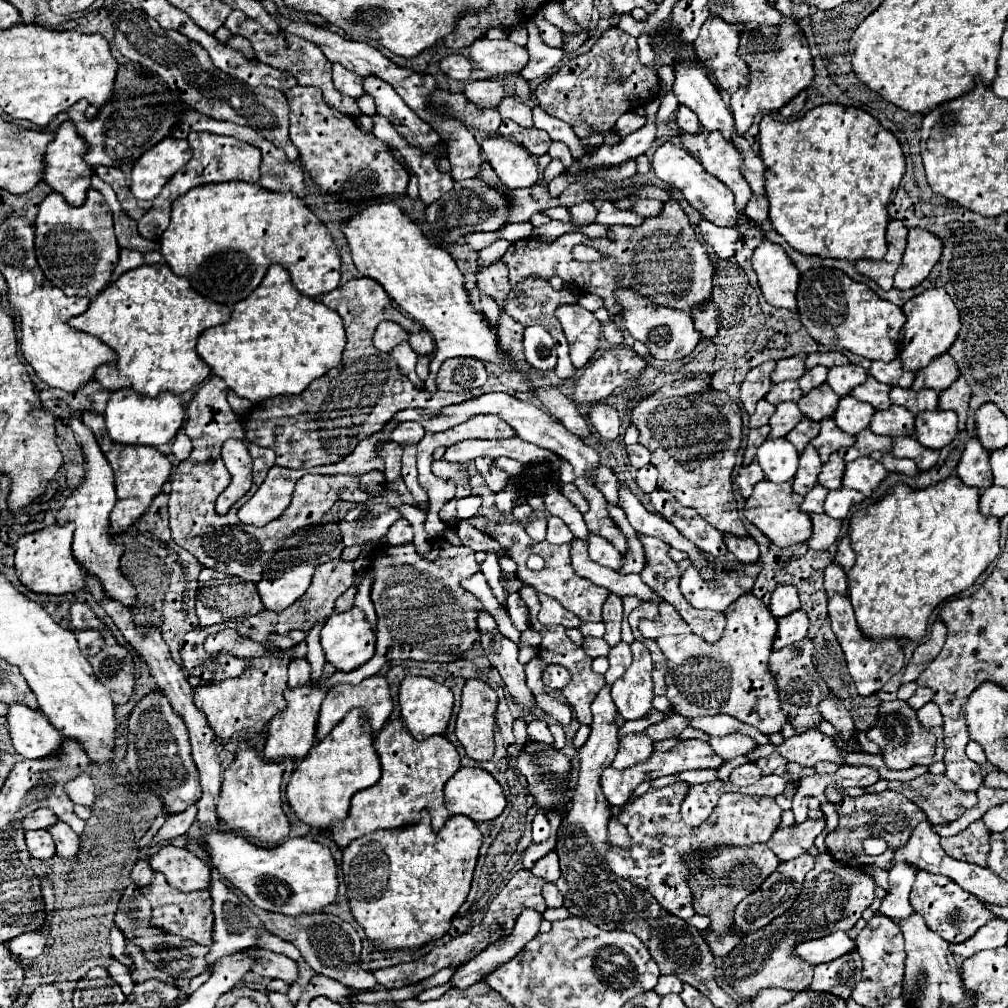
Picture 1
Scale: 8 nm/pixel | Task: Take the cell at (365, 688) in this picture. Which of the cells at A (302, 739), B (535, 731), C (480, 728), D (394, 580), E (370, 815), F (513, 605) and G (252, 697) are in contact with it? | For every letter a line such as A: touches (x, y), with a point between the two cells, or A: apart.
A: touches (319, 713)
B: apart
C: apart
D: touches (354, 684)
E: touches (382, 727)
F: apart
G: apart

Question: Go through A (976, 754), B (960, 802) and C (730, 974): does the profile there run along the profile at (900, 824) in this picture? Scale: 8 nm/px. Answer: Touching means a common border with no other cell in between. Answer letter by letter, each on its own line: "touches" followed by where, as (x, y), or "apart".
A: apart
B: touches (910, 800)
C: touches (841, 862)

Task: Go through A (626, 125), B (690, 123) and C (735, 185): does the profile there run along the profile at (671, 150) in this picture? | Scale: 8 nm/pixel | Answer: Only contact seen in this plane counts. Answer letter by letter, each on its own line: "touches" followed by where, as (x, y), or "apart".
A: apart
B: apart
C: touches (714, 176)

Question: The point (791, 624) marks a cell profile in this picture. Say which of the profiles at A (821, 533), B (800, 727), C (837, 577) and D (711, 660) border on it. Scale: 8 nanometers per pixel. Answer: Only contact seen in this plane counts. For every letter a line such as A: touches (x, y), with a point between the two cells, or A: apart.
A: apart
B: touches (790, 645)
C: apart
D: touches (774, 634)

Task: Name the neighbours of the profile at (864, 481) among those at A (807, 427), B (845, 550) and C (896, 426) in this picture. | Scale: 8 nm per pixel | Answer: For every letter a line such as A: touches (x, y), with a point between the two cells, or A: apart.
A: apart
B: apart
C: apart

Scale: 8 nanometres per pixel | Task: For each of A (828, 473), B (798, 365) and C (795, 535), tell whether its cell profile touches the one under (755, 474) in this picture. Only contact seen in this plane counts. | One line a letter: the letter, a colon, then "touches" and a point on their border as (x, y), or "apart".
A: apart
B: apart
C: touches (754, 487)

